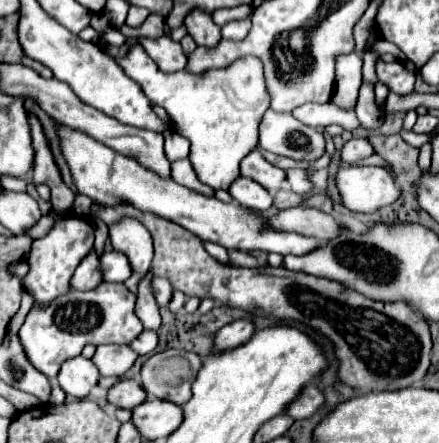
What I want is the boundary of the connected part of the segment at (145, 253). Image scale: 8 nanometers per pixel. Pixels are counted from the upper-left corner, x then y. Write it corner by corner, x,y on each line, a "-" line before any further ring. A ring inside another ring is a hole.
122,218
108,226
110,242
114,250
120,250
132,262
132,270
144,276
150,270
150,262
154,256
152,236
136,218

